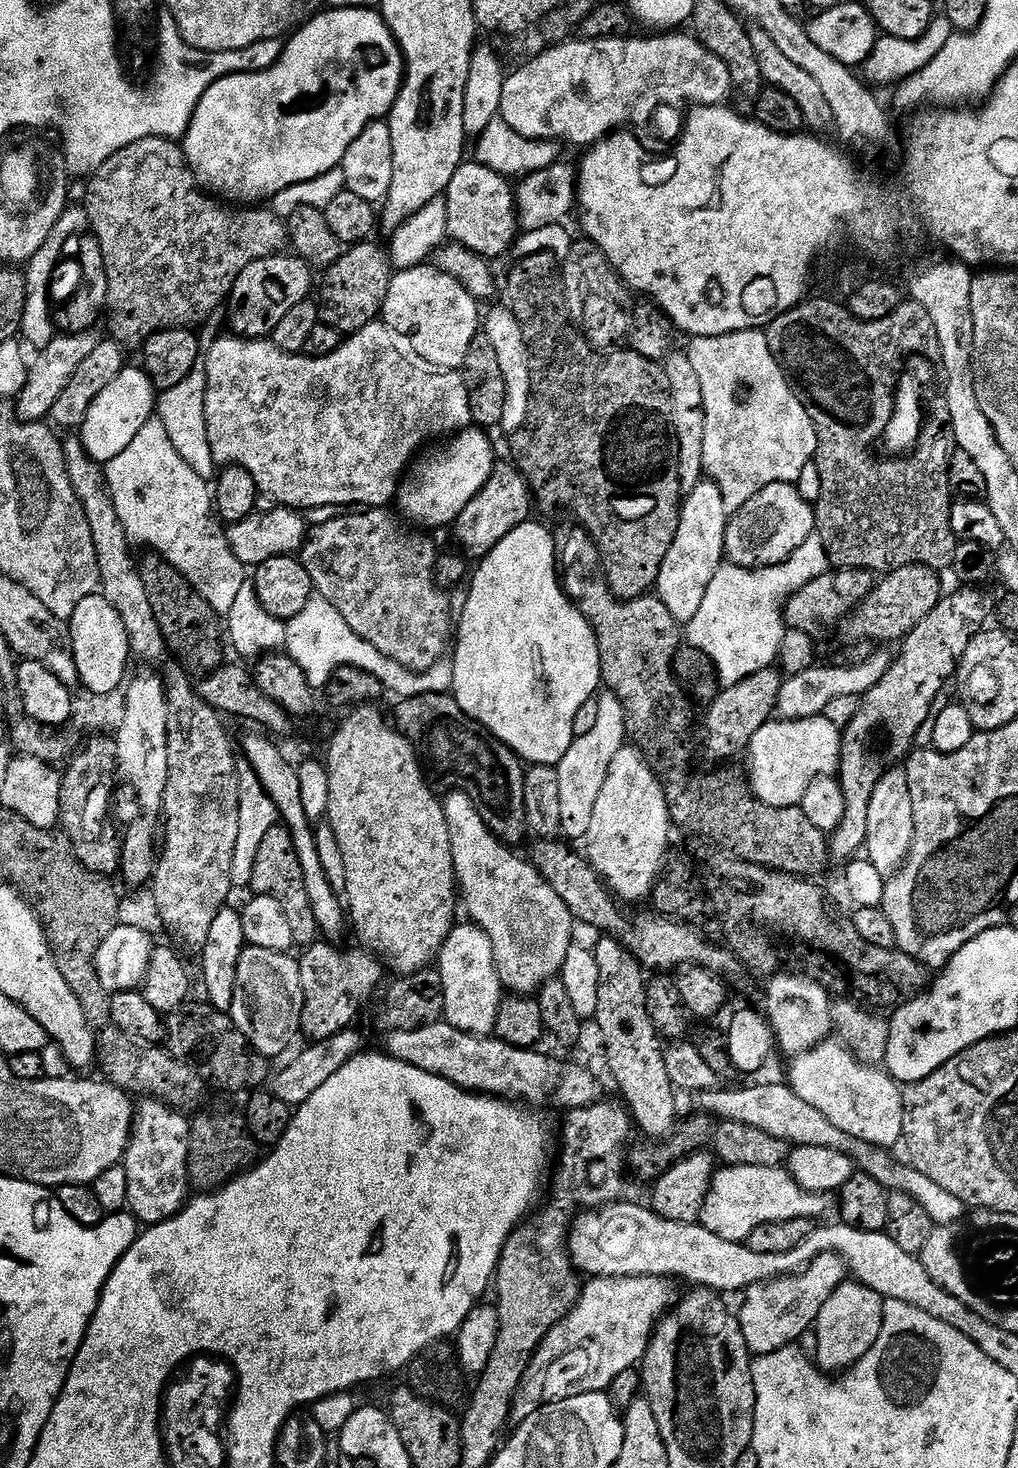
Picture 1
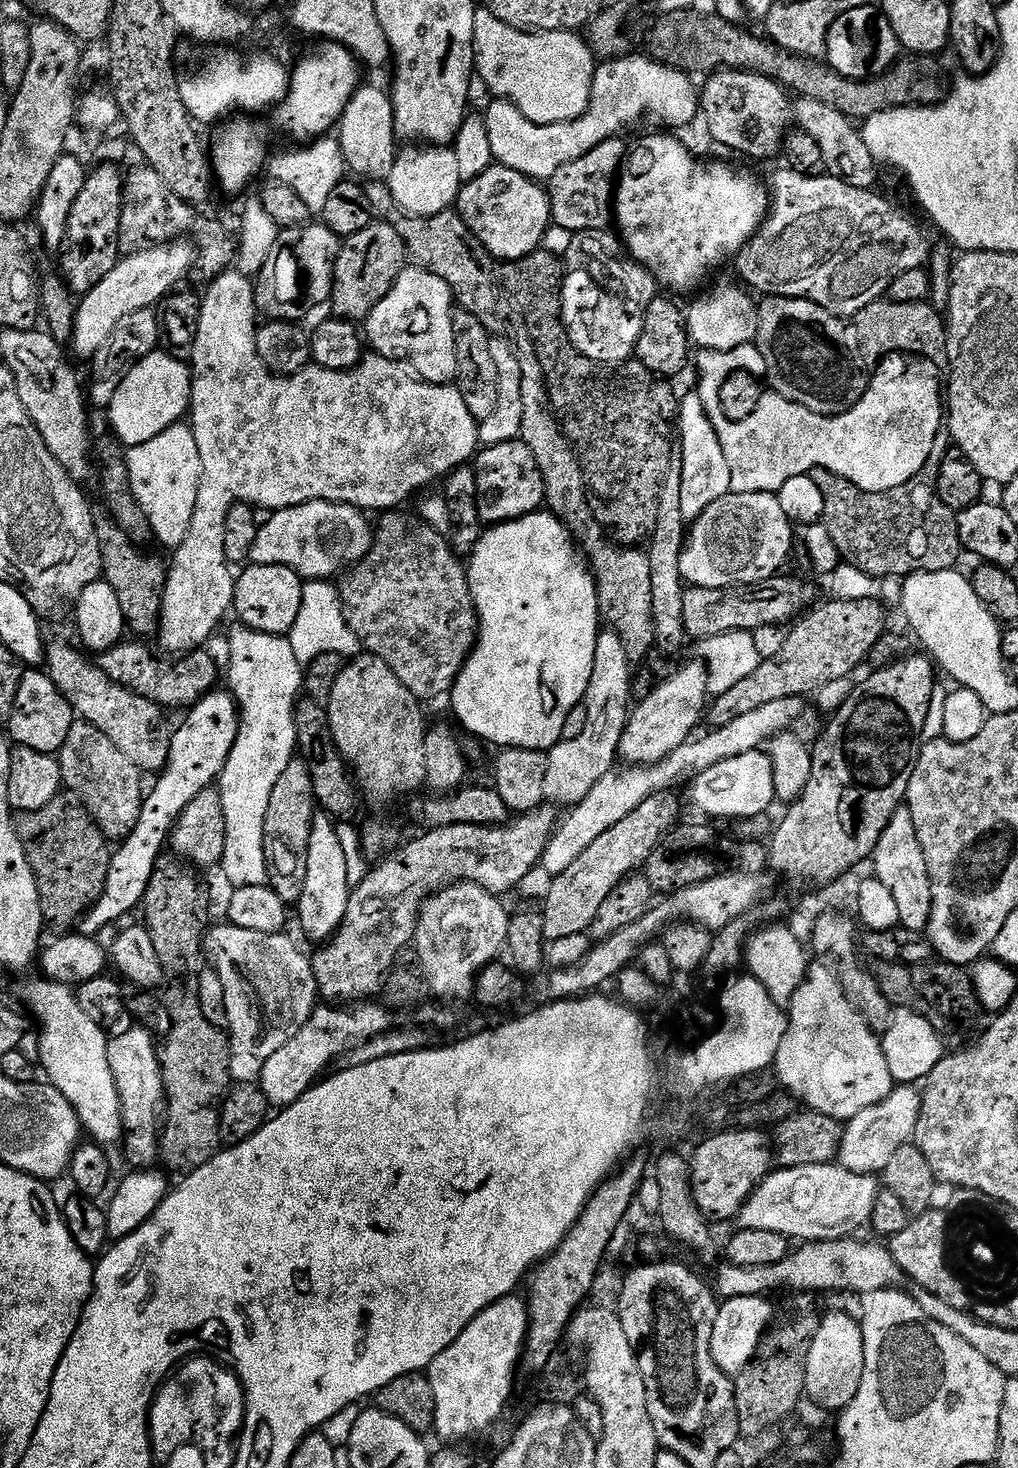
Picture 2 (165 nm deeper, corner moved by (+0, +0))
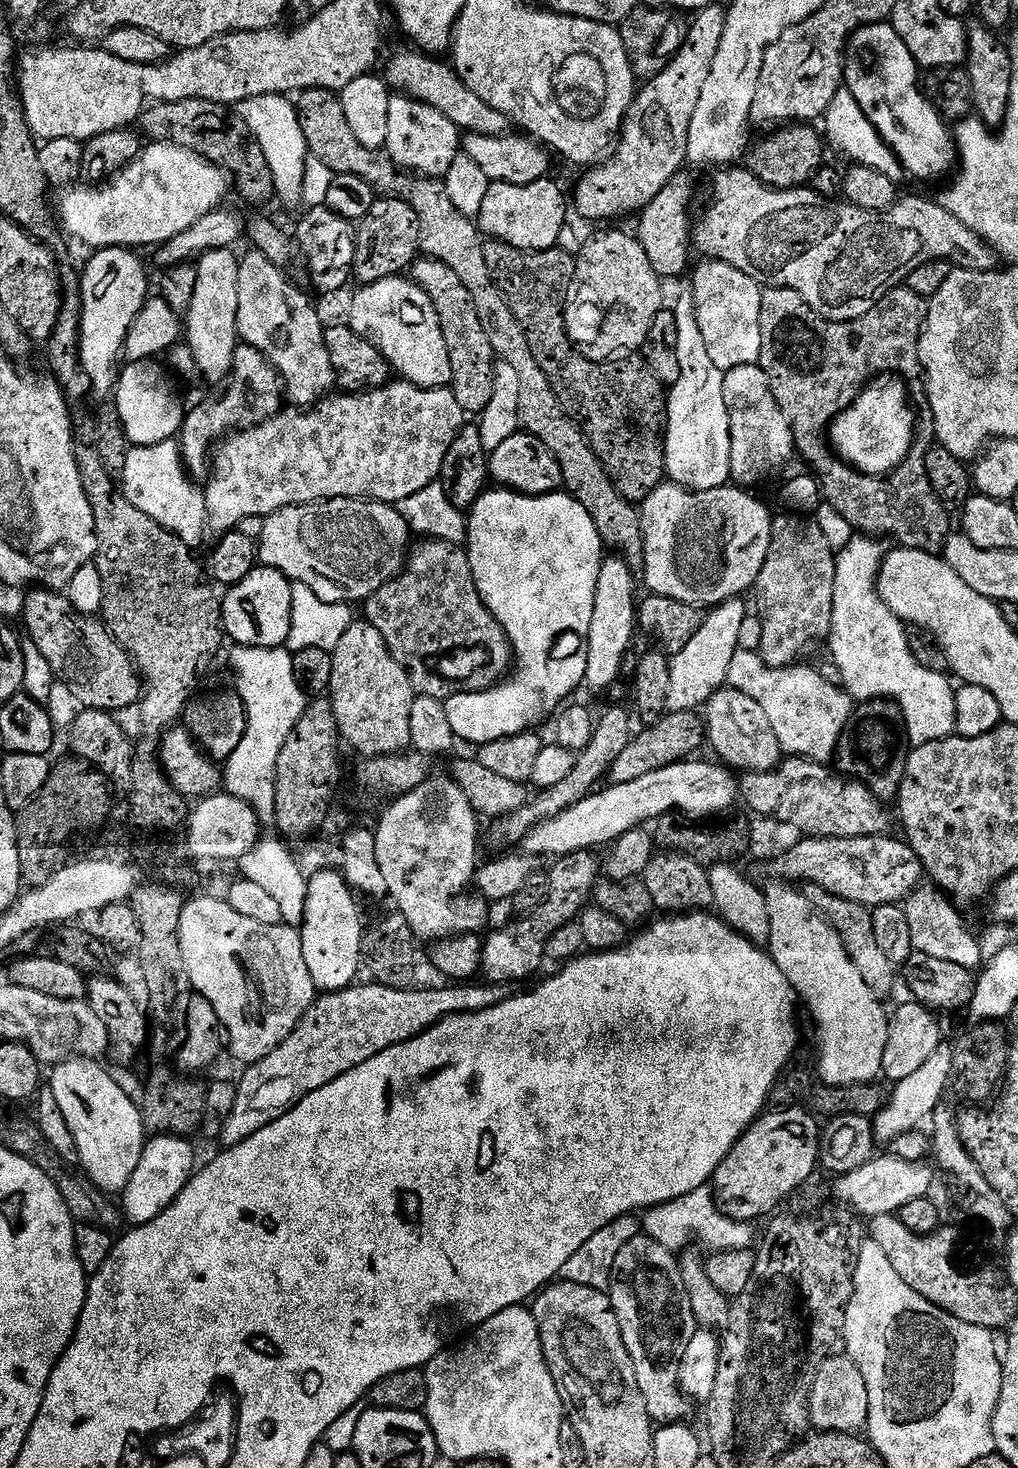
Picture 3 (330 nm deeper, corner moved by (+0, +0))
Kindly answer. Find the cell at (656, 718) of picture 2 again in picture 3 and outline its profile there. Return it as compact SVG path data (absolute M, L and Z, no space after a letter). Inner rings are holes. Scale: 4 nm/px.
M733 598L715 605L712 613L704 616L702 626L682 650L675 653L670 660L670 694L668 695L668 712L691 712L707 704L708 699L719 688L725 687L730 674L730 662L738 650L738 634L746 615L745 601Z

